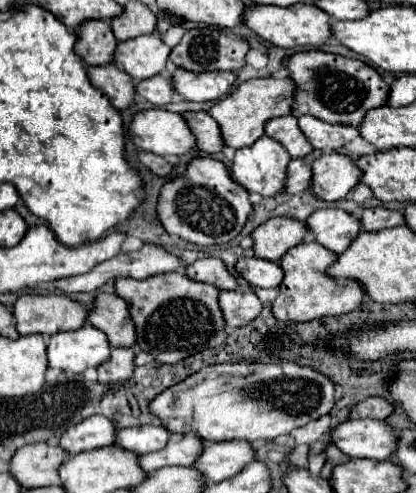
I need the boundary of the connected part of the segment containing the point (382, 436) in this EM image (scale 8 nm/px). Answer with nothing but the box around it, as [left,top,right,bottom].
[331,419,397,459]

